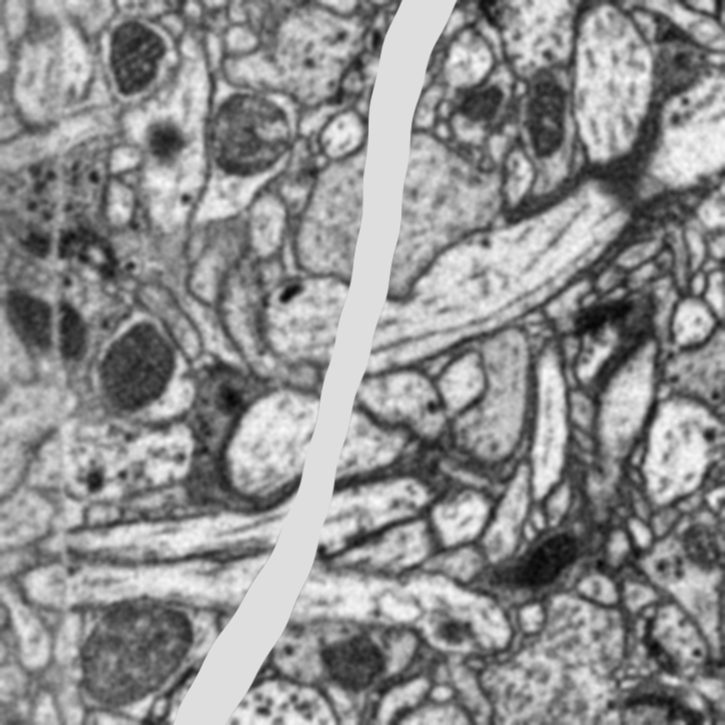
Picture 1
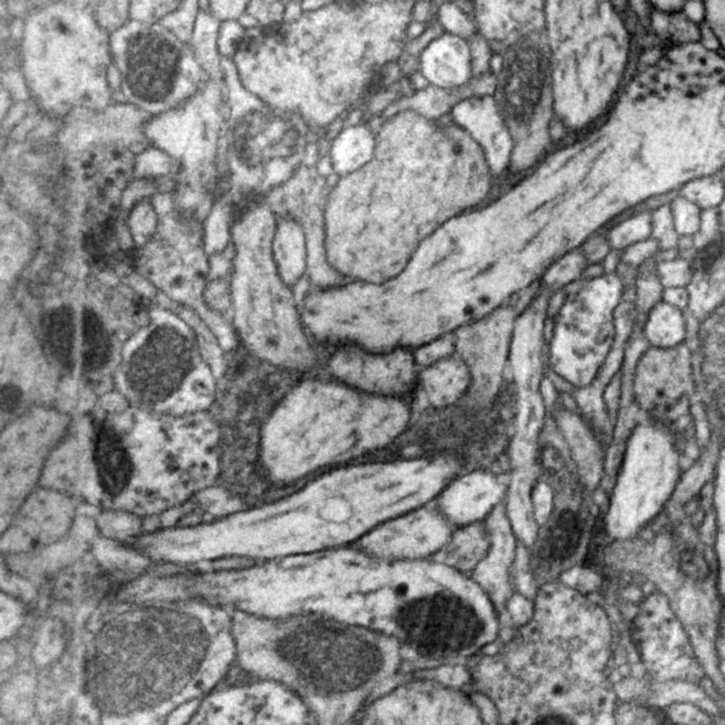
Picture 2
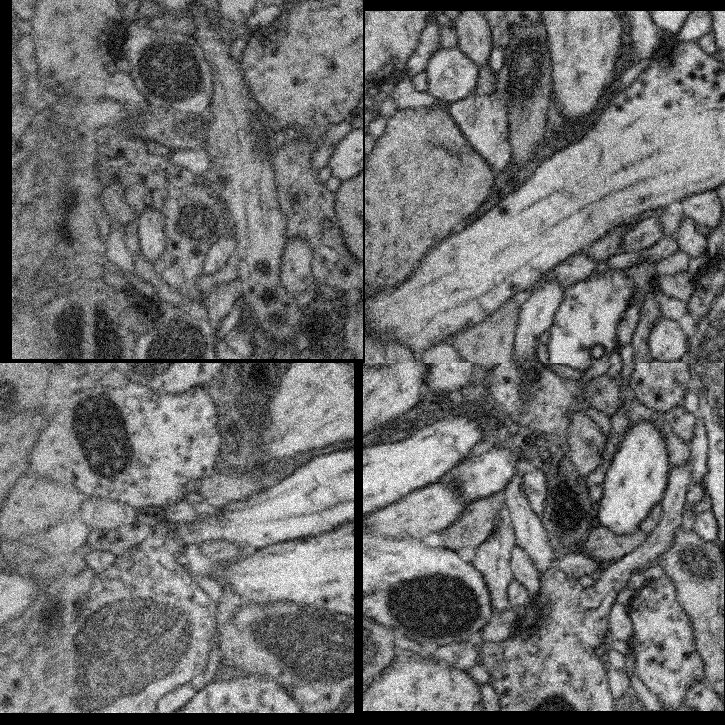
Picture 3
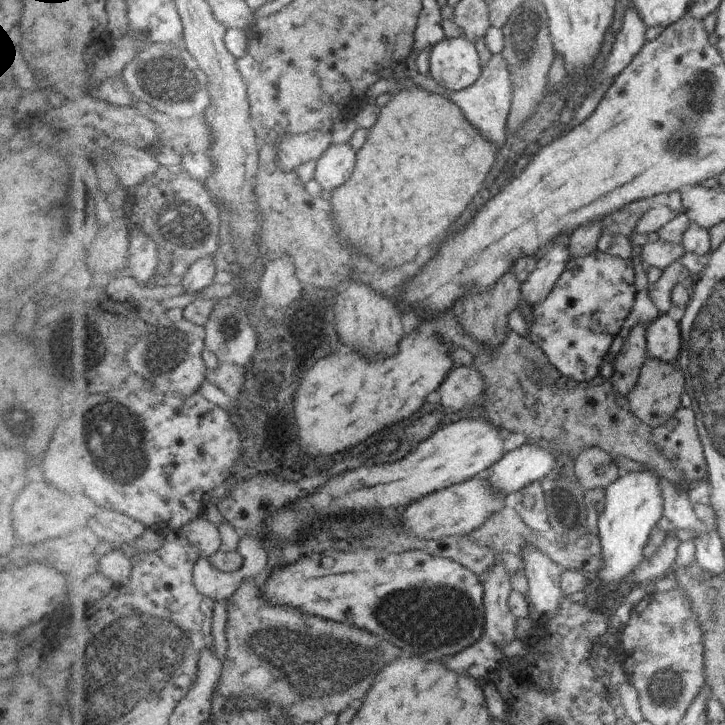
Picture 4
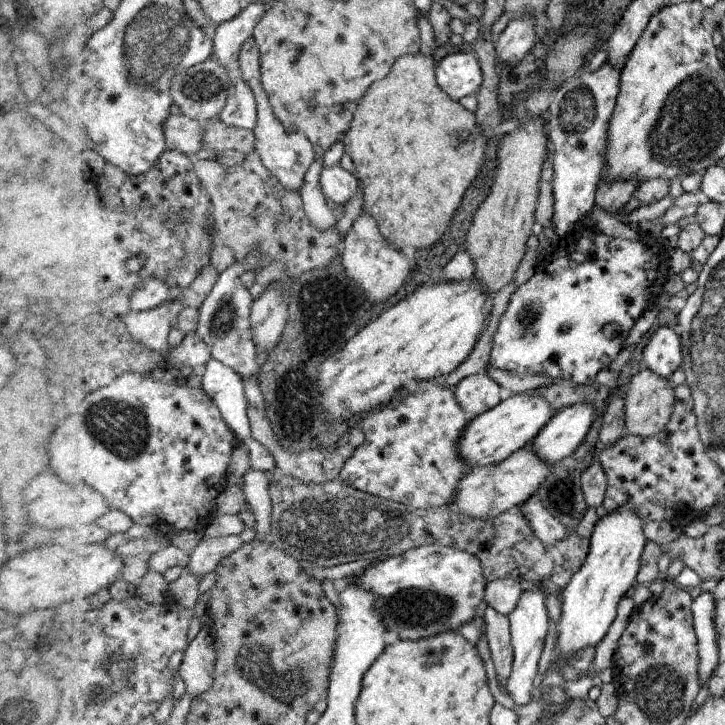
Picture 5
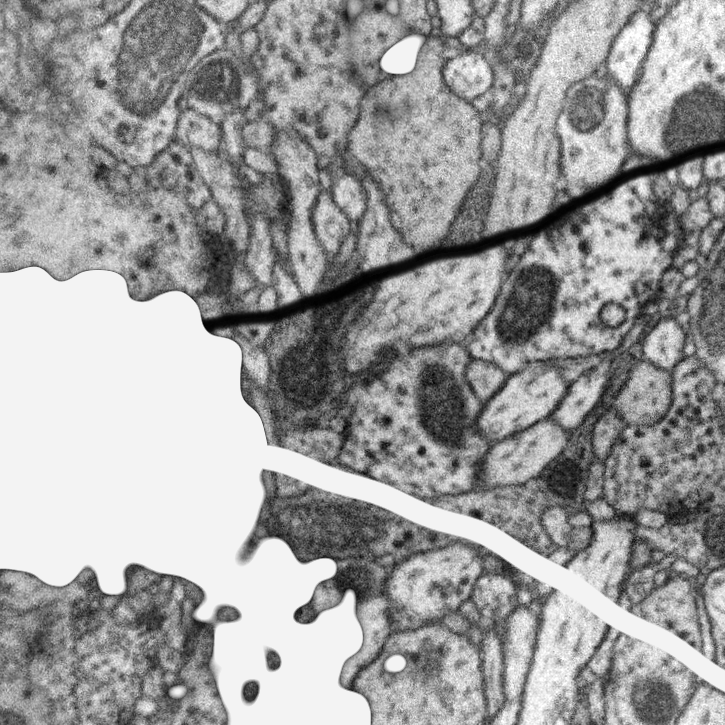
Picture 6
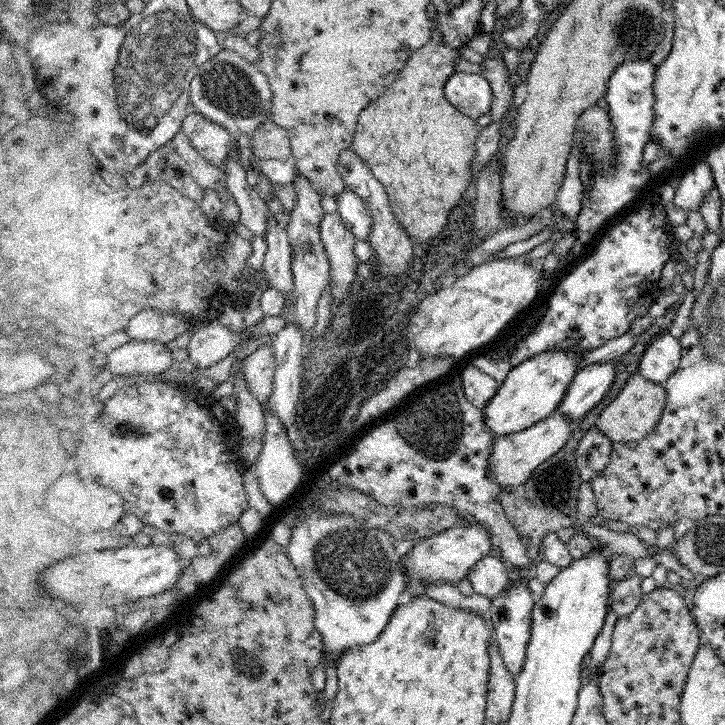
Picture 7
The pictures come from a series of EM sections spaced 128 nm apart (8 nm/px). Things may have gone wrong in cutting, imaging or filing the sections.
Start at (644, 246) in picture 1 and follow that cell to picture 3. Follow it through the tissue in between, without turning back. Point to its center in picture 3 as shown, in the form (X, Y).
(647, 235)

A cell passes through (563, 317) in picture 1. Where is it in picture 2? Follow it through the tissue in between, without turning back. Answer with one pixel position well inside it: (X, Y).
(570, 268)

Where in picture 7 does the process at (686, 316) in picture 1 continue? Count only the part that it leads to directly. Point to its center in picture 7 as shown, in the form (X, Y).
(662, 359)

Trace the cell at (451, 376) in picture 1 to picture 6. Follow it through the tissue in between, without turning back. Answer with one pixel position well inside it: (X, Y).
(486, 379)

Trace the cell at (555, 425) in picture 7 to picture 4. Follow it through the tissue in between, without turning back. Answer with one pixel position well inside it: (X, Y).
(460, 510)

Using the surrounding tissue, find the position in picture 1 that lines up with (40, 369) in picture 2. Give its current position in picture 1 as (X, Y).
(19, 362)

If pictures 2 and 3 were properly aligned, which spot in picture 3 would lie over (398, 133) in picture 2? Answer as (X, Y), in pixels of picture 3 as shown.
(400, 144)

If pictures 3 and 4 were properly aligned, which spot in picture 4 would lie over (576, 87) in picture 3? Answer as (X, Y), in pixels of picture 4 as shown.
(574, 76)

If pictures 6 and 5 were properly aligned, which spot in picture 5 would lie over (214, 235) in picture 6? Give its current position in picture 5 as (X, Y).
(206, 232)

